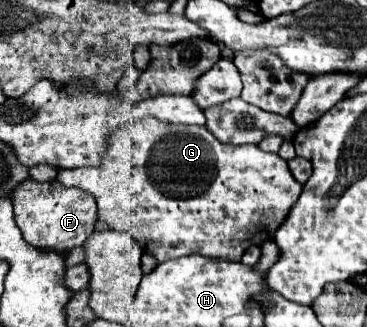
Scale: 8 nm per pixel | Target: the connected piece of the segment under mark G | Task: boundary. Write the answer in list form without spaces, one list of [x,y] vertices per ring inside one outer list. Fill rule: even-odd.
[[[154,119],[122,125],[112,133],[100,167],[62,169],[56,181],[94,195],[98,203],[98,221],[114,231],[130,233],[142,251],[152,255],[158,263],[192,253],[206,259],[240,261],[250,245],[274,239],[274,229],[284,221],[290,205],[302,191],[302,185],[288,173],[286,161],[276,153],[264,153],[256,145],[220,143],[202,125],[164,125]]]

